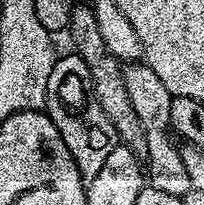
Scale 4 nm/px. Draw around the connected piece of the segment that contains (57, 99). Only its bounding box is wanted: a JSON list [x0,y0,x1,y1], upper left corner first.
[42,52,118,184]

